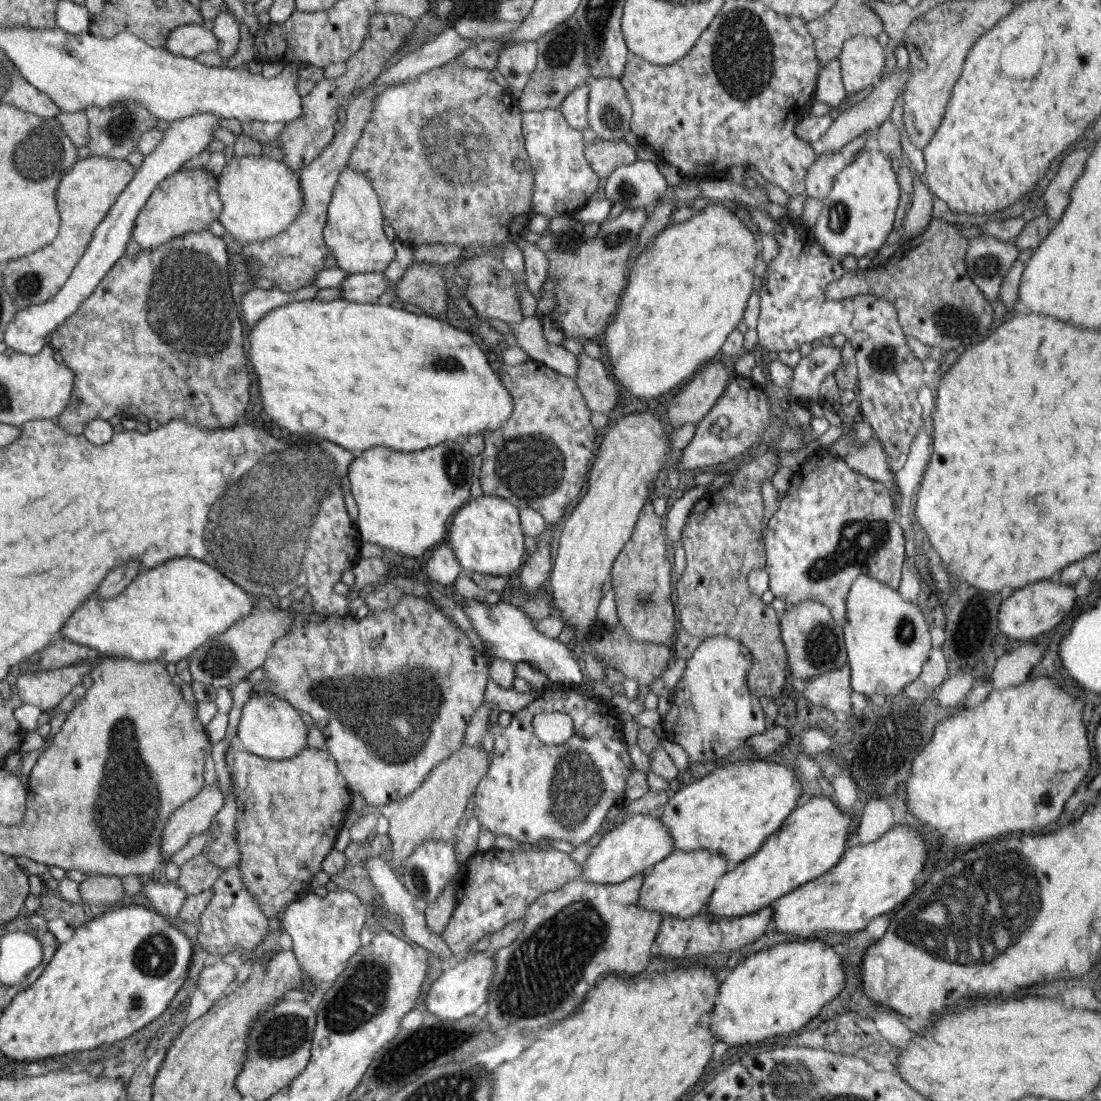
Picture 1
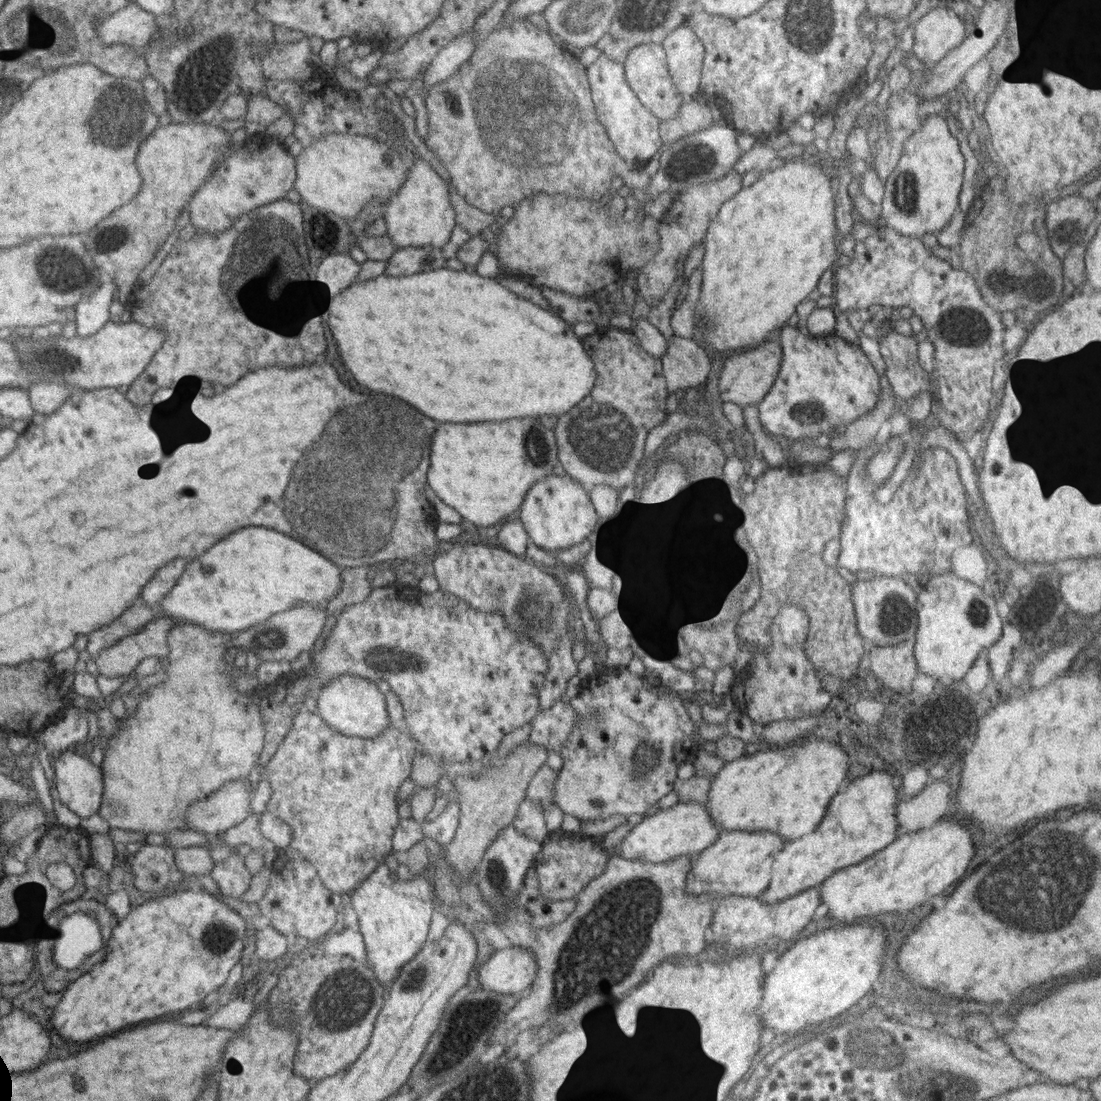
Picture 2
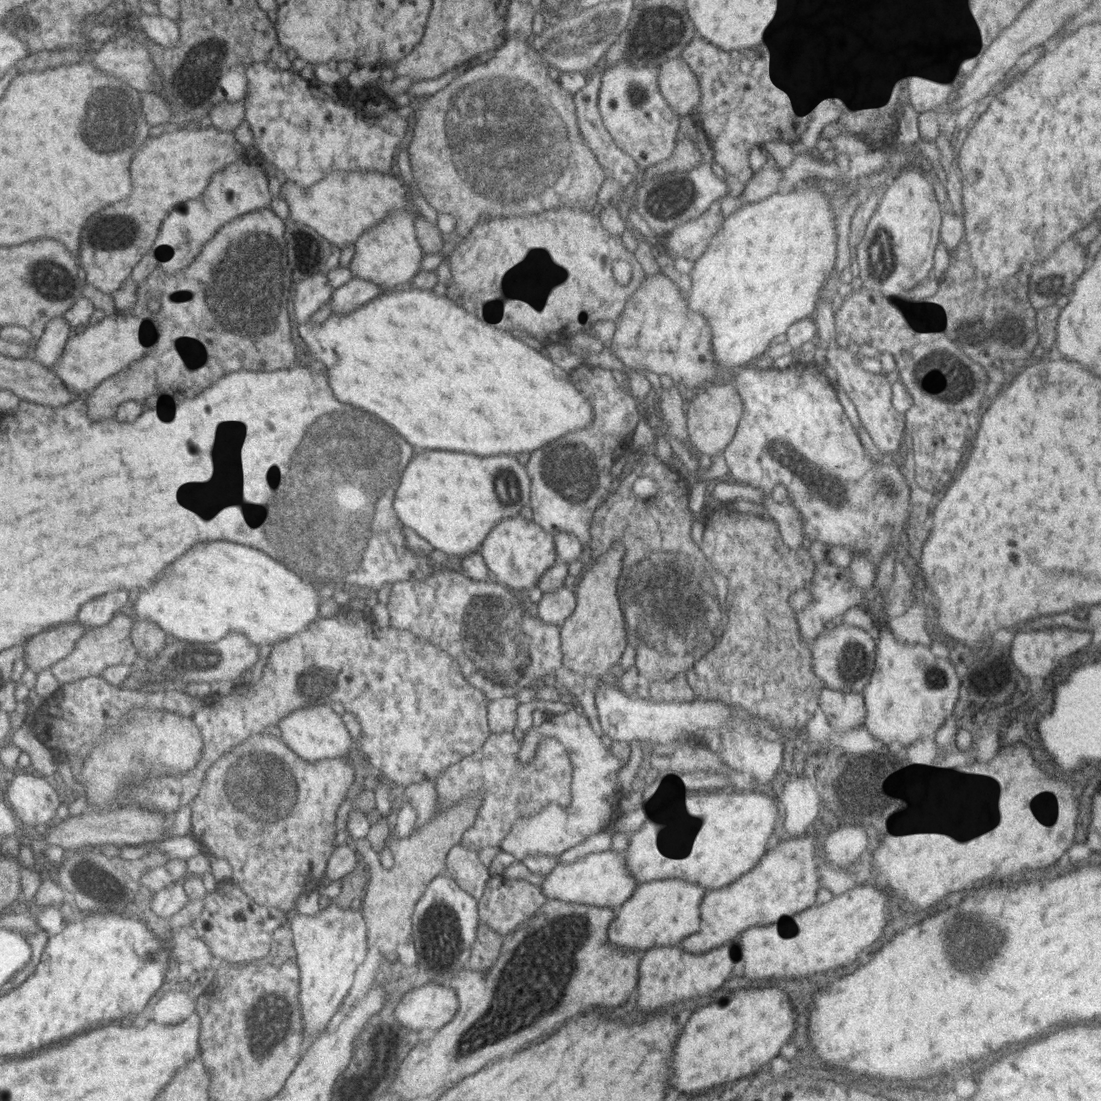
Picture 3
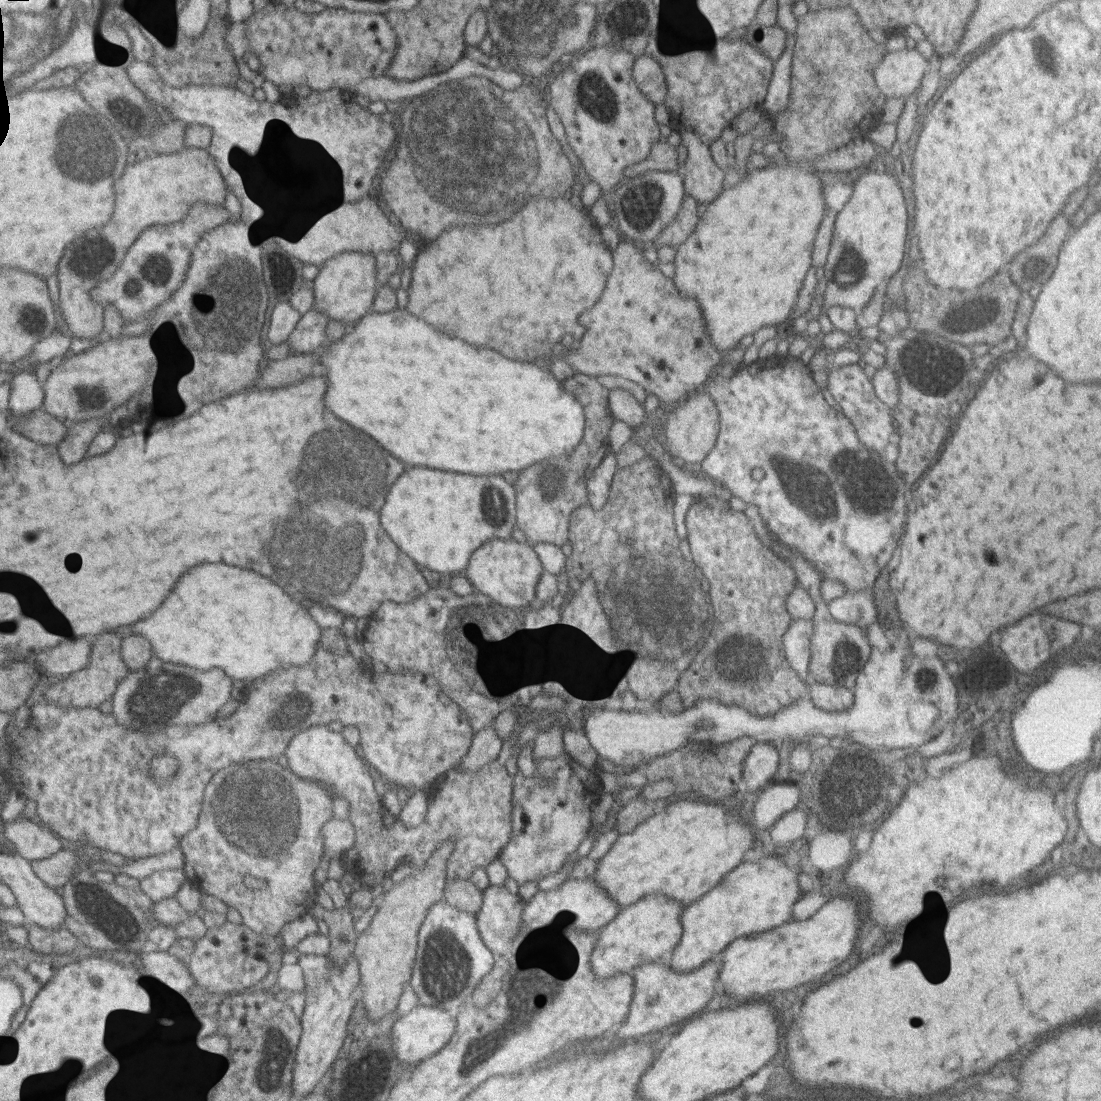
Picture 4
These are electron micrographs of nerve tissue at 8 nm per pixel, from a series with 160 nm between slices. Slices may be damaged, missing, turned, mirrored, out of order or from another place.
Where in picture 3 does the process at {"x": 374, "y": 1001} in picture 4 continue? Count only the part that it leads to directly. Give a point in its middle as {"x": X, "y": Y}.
{"x": 392, "y": 894}

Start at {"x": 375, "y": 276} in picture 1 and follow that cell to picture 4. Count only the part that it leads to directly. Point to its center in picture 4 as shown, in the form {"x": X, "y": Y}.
{"x": 309, "y": 335}

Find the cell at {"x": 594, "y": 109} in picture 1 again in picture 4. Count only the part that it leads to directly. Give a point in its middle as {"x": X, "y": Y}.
{"x": 647, "y": 73}

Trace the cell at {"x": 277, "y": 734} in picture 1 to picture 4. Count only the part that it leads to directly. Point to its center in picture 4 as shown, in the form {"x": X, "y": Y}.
{"x": 473, "y": 809}

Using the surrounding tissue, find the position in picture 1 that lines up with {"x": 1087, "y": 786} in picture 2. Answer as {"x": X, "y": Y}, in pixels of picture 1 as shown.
{"x": 1022, "y": 822}

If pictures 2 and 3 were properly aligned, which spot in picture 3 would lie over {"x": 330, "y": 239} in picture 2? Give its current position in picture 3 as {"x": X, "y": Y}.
{"x": 301, "y": 254}

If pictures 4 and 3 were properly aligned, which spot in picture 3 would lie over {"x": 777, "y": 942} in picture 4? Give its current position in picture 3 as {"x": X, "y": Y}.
{"x": 778, "y": 947}

